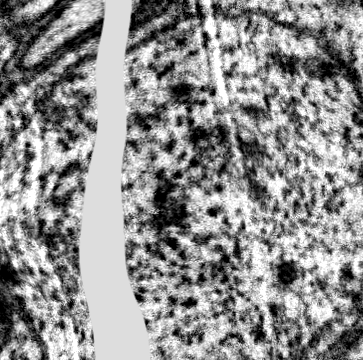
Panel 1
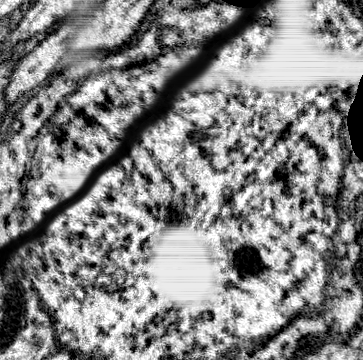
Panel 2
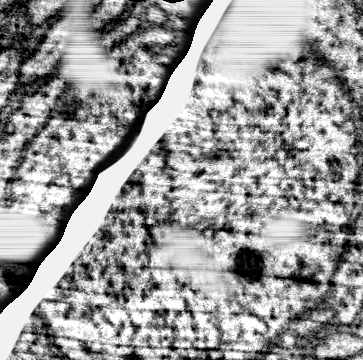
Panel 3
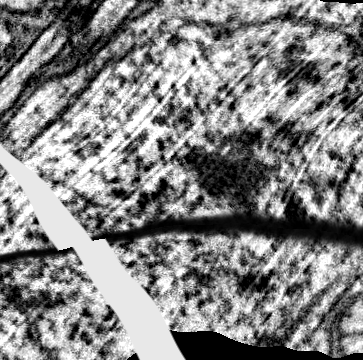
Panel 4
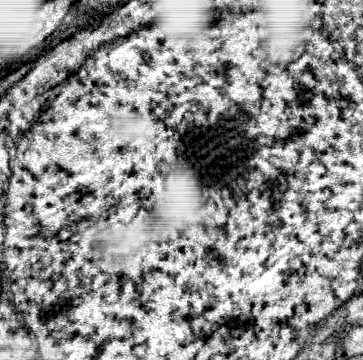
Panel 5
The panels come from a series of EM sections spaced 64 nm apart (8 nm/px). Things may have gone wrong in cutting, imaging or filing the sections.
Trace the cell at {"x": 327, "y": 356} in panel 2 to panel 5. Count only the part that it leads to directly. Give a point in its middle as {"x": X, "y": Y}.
{"x": 361, "y": 340}

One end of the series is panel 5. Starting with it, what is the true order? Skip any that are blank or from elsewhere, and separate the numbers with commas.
5, 4, 1, 3, 2

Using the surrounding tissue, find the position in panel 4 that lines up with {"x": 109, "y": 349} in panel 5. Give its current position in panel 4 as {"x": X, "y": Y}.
{"x": 98, "y": 335}

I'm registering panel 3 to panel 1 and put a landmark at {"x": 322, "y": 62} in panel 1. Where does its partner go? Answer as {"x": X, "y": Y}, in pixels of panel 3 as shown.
{"x": 318, "y": 62}

